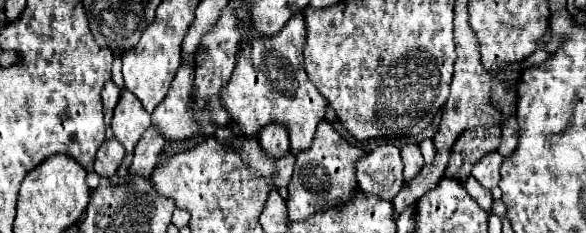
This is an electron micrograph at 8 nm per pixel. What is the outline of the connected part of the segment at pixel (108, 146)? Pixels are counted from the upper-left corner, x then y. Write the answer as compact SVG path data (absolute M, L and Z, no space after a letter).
M116 139L104 141L102 147L98 149L98 155L94 159L92 169L102 177L110 177L110 175L116 173L116 169L118 169L118 165L120 165L124 155L126 155L126 151Z

